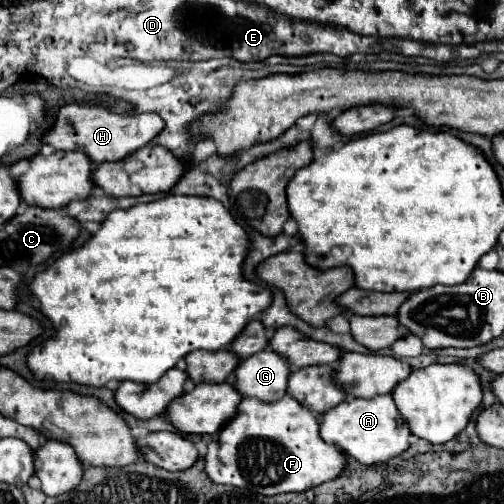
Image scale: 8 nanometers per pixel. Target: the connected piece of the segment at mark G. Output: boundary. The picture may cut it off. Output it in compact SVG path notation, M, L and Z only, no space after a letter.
M264 349L234 369L234 389L242 397L256 397L266 403L286 395L290 365L274 351Z

